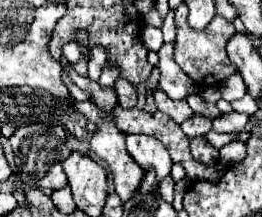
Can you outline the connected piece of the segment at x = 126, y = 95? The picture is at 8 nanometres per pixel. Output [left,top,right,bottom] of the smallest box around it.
[115,78,137,108]

